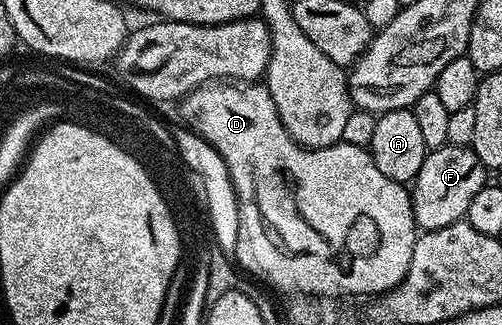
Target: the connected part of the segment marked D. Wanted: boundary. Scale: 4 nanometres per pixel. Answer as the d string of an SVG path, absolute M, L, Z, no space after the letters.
M210 84L192 90L190 94L180 99L181 114L185 117L184 125L204 138L213 146L215 152L226 162L230 182L237 197L238 244L235 251L235 262L242 271L254 274L265 282L270 282L277 290L286 290L293 296L312 296L314 299L330 300L341 298L344 294L373 294L380 296L386 290L393 290L403 280L407 268L411 264L411 252L419 237L417 221L413 219L413 200L410 191L404 185L379 172L375 168L373 158L364 146L344 141L337 142L334 146L319 146L310 148L300 146L293 137L283 128L283 120L279 120L279 112L275 108L275 100L271 96L268 85L265 84Z

